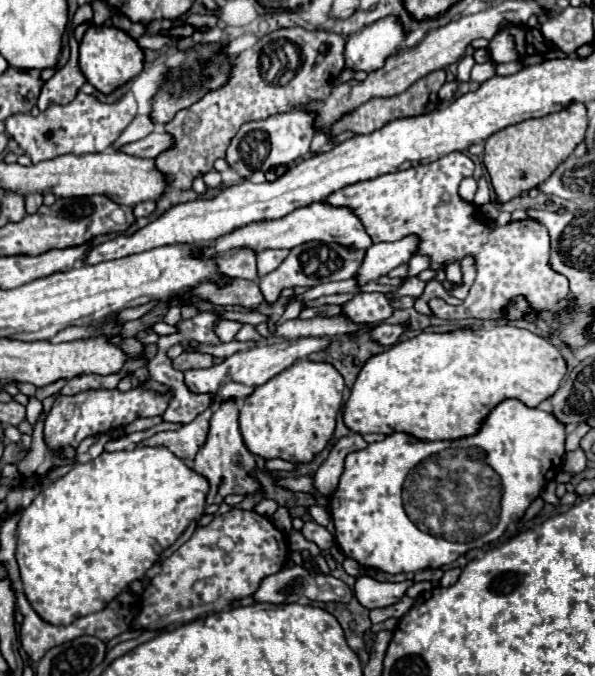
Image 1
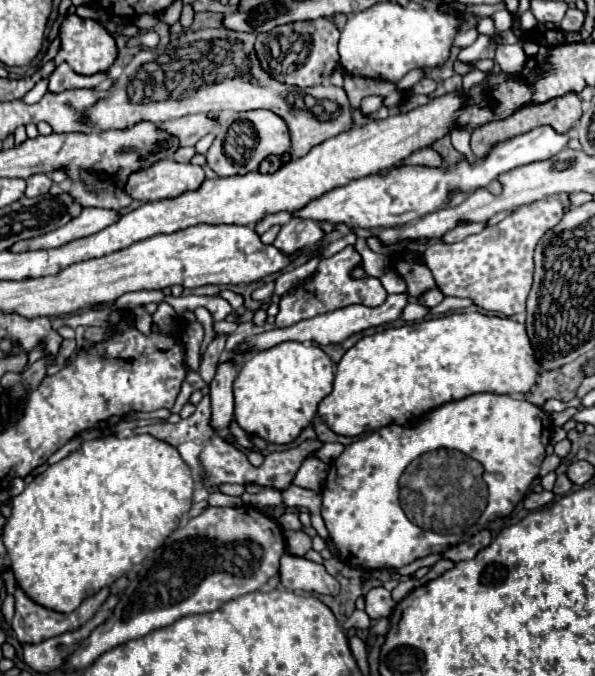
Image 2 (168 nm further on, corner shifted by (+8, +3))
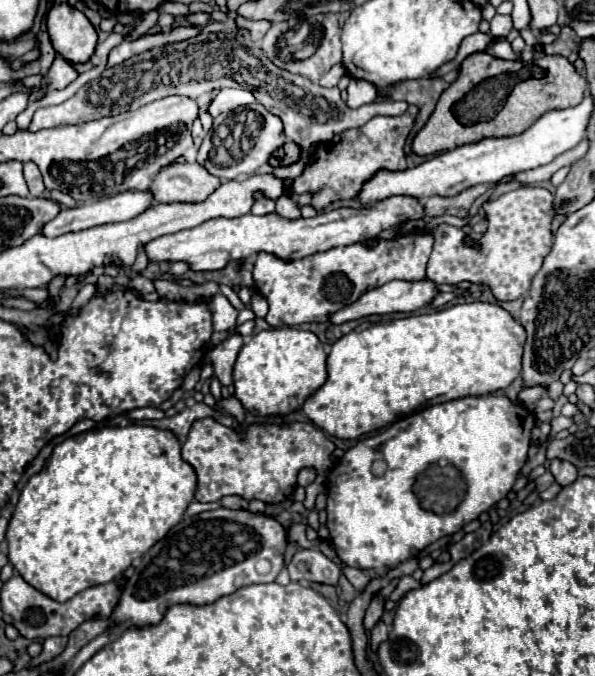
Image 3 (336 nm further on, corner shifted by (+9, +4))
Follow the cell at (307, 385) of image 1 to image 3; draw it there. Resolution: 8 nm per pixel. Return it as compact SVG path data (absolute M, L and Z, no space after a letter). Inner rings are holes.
M281 327L271 331L259 331L247 339L233 369L235 397L241 401L243 409L259 417L285 417L303 407L305 399L315 395L327 381L327 353L323 344L311 331L301 331L295 327Z

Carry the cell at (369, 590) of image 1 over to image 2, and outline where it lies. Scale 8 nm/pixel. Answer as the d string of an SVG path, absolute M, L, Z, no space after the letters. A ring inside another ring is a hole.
M372 588L366 594L366 608L364 610L372 620L378 620L382 616L390 616L394 606L396 606L396 602L392 600L392 596L386 588Z

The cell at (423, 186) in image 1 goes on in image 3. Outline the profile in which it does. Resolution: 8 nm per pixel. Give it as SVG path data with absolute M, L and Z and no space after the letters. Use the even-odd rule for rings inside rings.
M519 187L515 191L499 195L493 201L485 202L482 207L488 218L488 227L483 237L475 241L477 245L467 243L469 233L459 227L437 227L437 231L433 233L435 245L433 245L429 265L427 265L427 277L437 285L459 285L461 281L469 281L469 283L487 287L499 301L515 301L527 295L533 275L541 269L543 259L551 251L551 245L553 245L551 227L555 219L553 193L541 187Z

